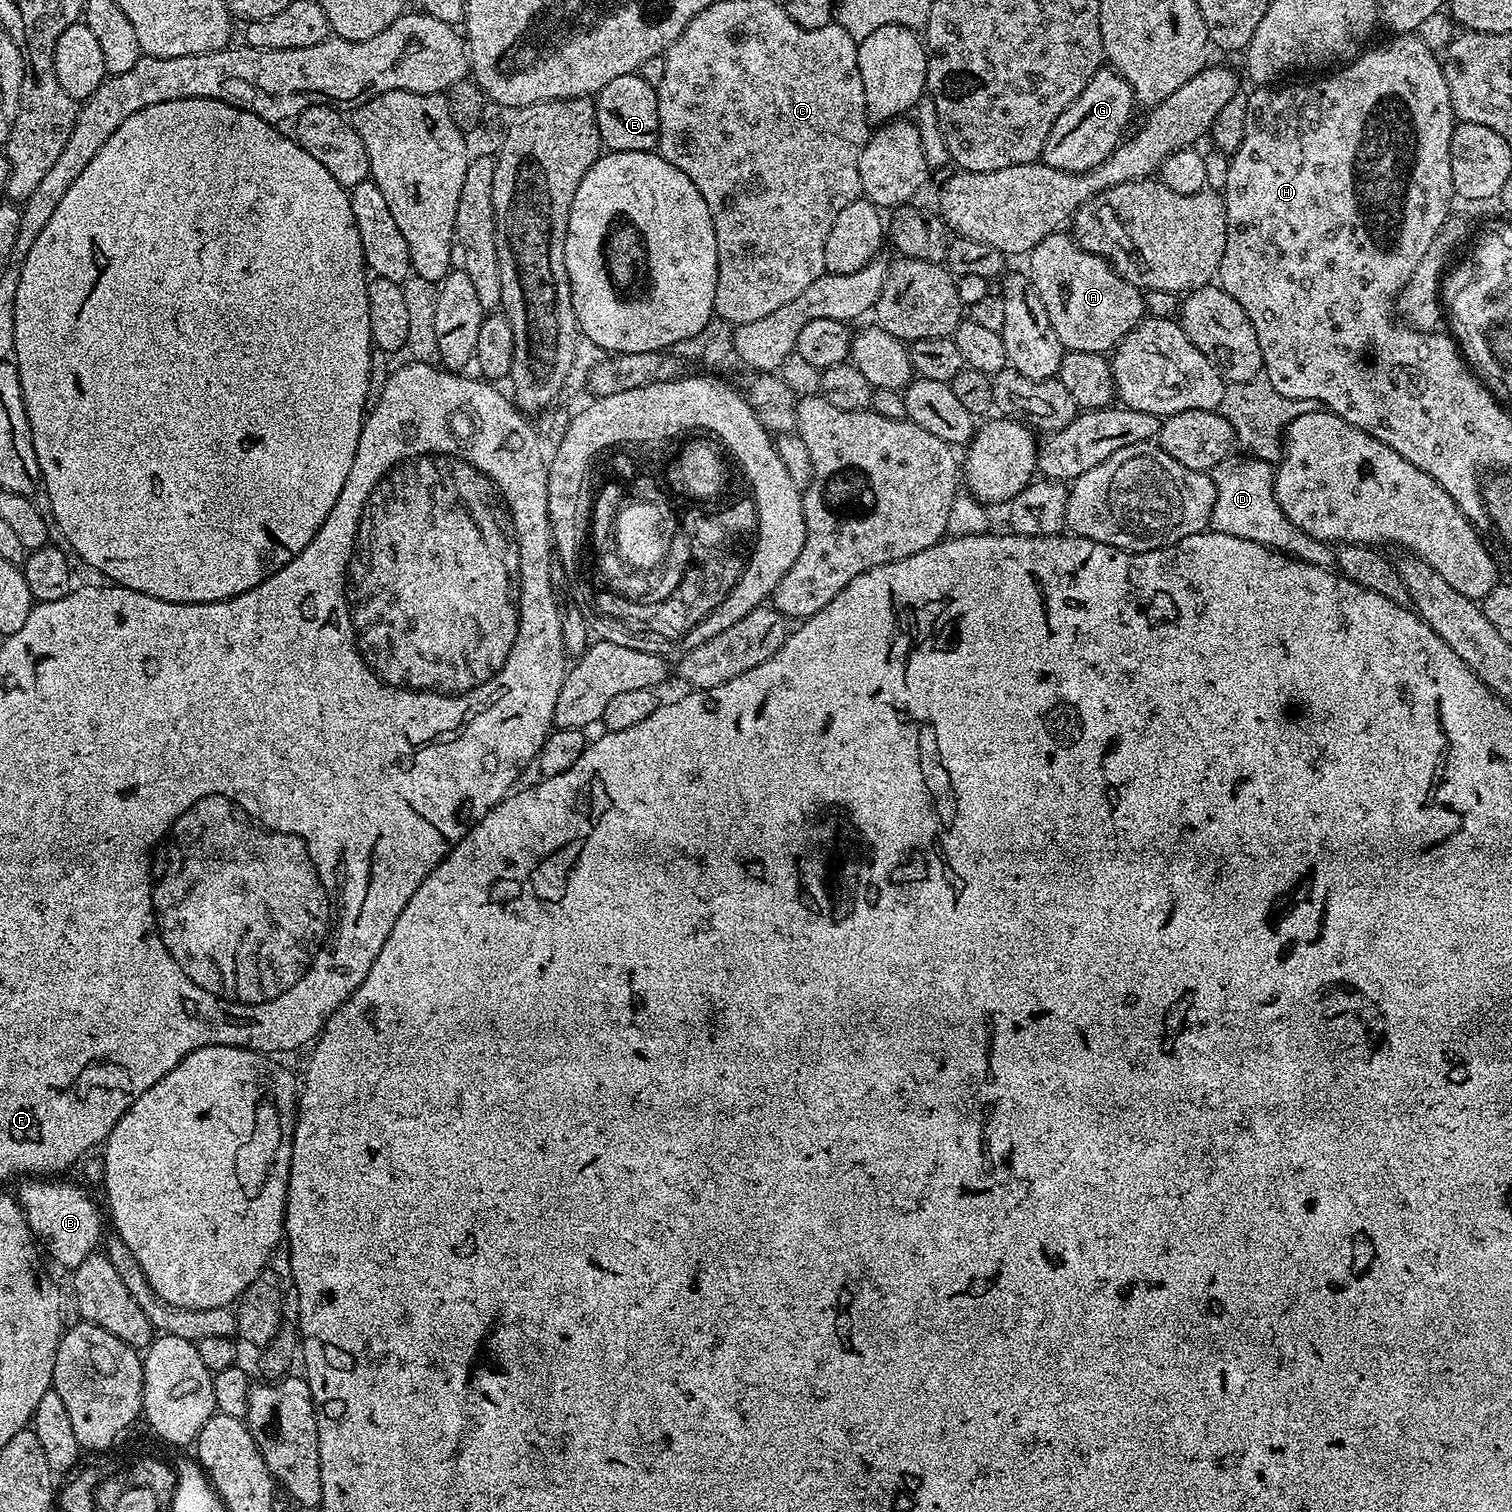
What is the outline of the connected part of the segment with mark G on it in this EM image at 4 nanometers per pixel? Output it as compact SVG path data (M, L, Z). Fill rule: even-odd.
M1111 67L1095 72L1082 94L1060 115L1044 143L1043 163L1063 172L1089 172L1094 170L1122 143L1124 127L1132 120L1134 97L1132 88L1123 76Z

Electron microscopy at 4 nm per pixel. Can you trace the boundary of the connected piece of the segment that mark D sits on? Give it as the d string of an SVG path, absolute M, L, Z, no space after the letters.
M1233 454L1223 459L1210 473L1215 484L1215 506L1209 527L1218 533L1258 542L1310 565L1334 570L1336 551L1327 542L1314 539L1294 526L1277 502L1275 467L1247 454Z

